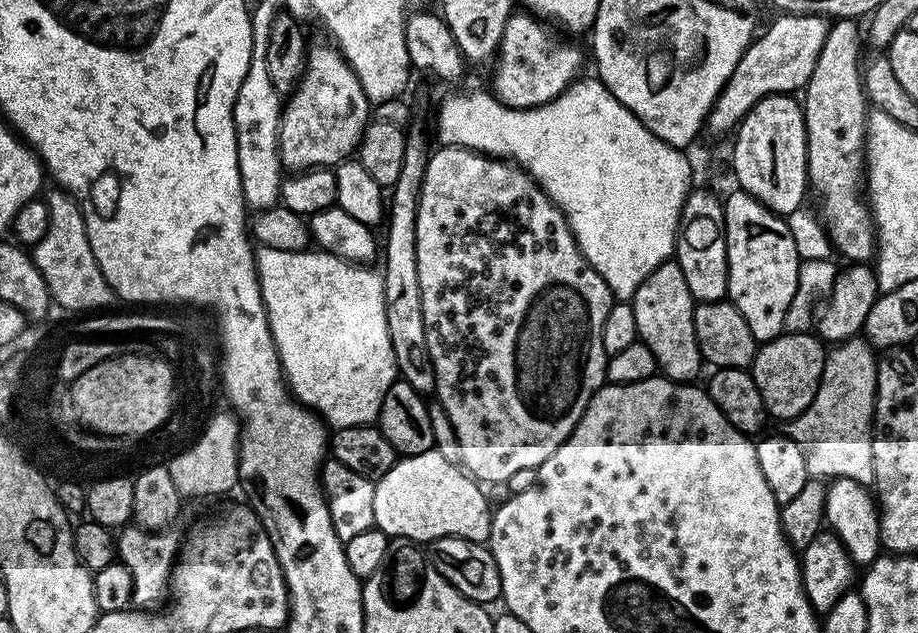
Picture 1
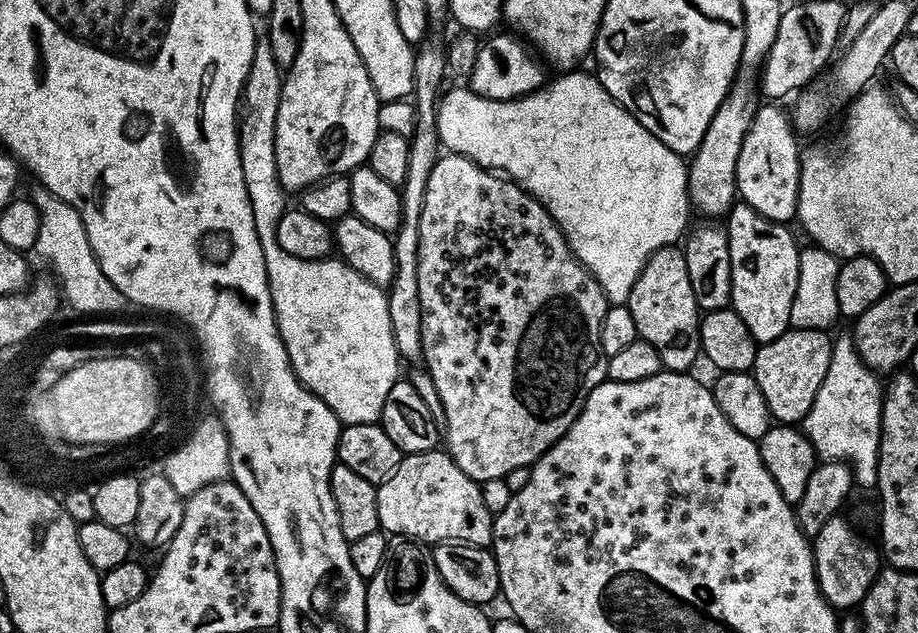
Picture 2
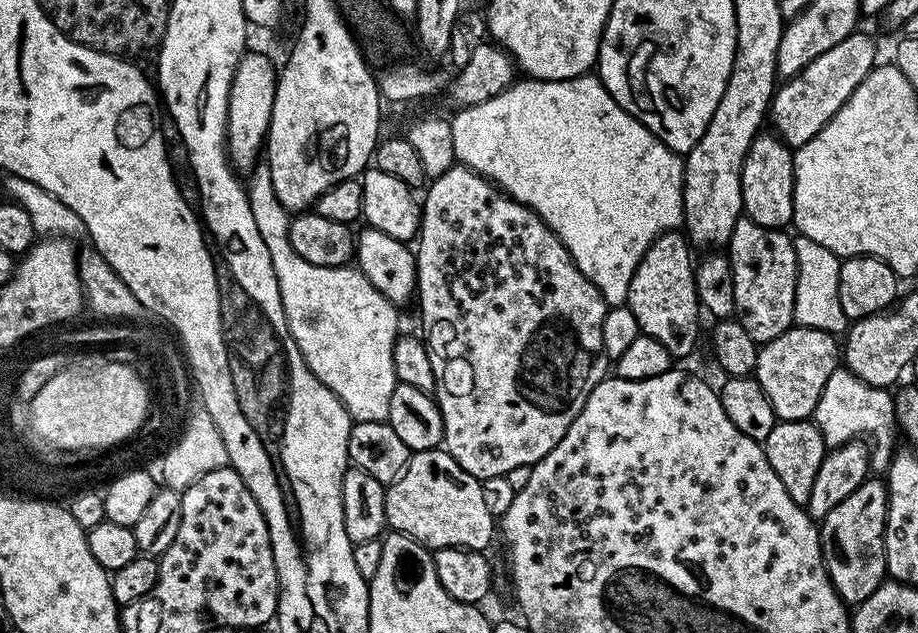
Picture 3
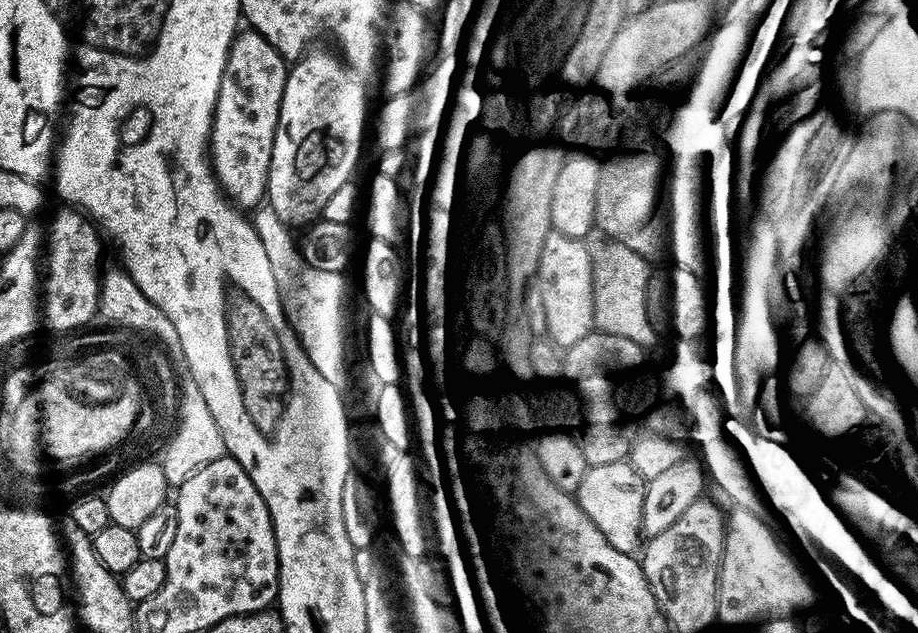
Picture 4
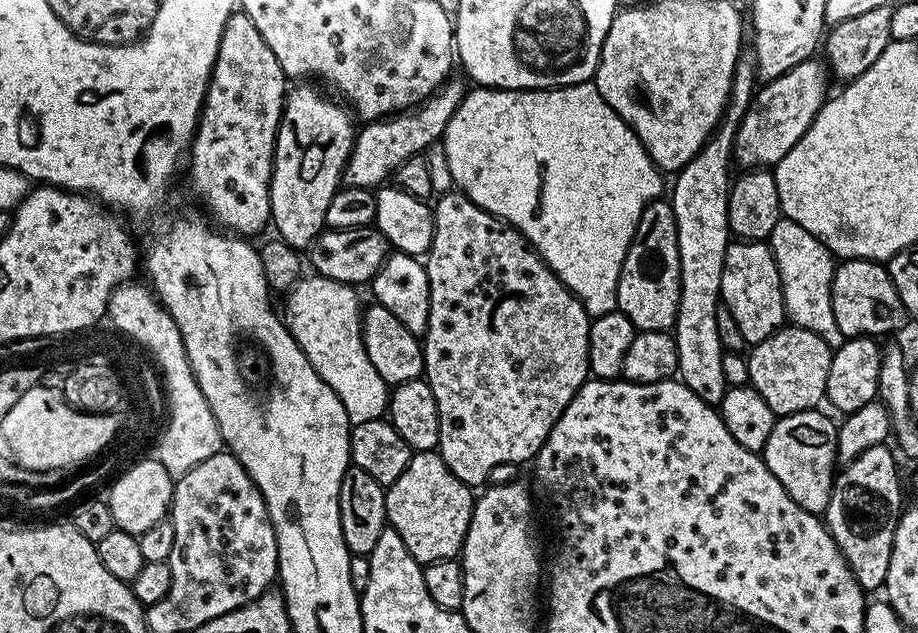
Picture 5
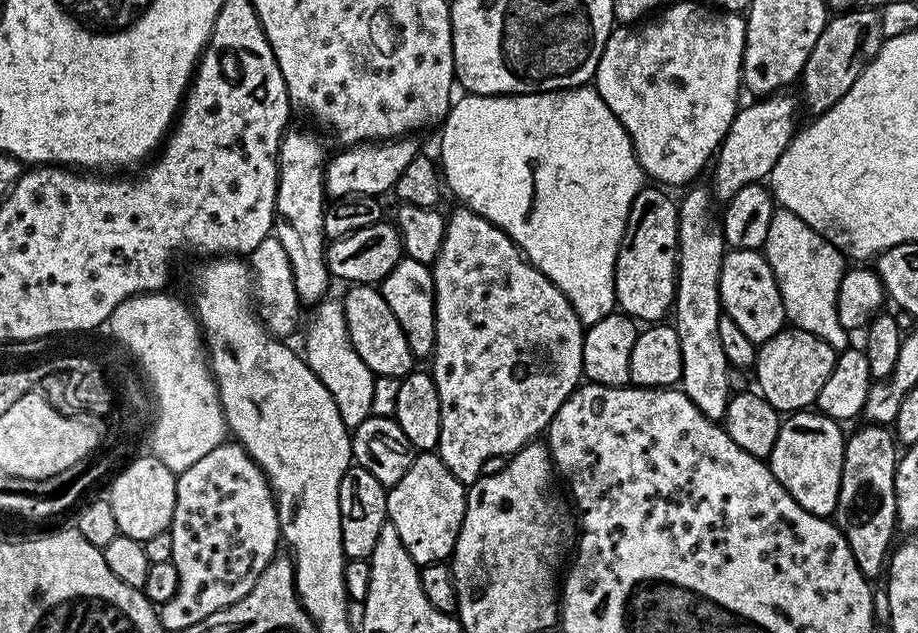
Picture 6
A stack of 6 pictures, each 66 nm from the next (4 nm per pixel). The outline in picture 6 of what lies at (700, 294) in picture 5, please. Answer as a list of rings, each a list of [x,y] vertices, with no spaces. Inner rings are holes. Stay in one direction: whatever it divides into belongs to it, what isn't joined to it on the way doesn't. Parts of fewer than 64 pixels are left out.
[[[692,186],[679,201],[680,247],[676,274],[676,299],[674,301],[674,327],[678,342],[682,342],[682,378],[679,387],[706,414],[708,420],[723,421],[730,399],[730,367],[718,334],[720,307],[720,271],[726,245],[721,225],[712,217],[713,197],[709,189]]]

